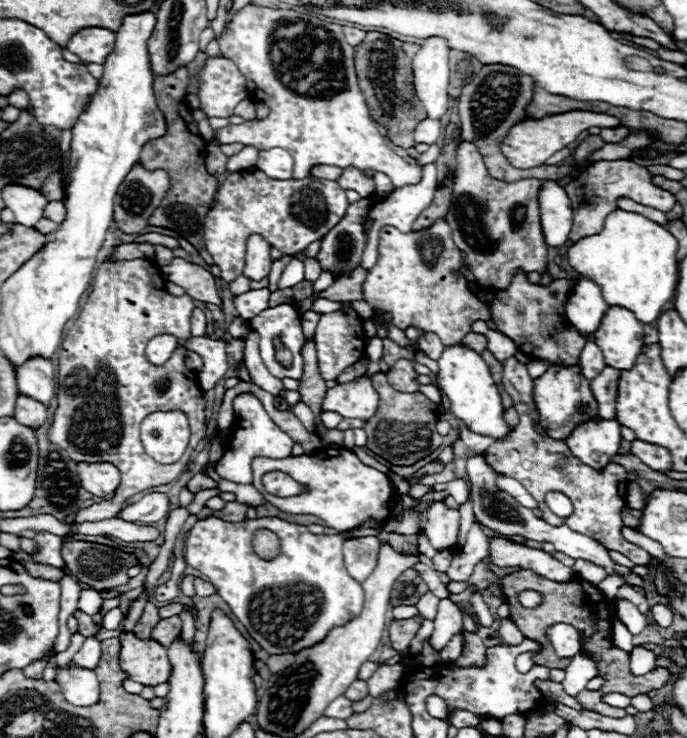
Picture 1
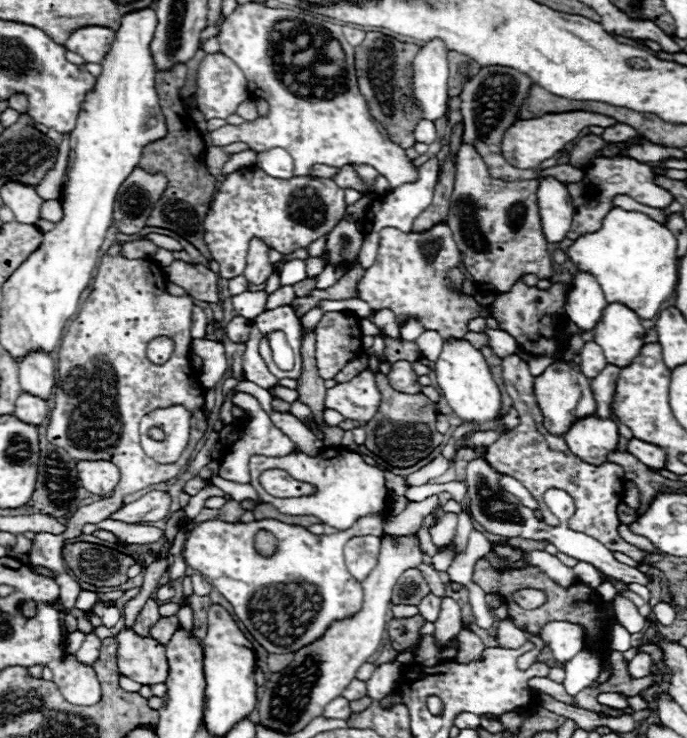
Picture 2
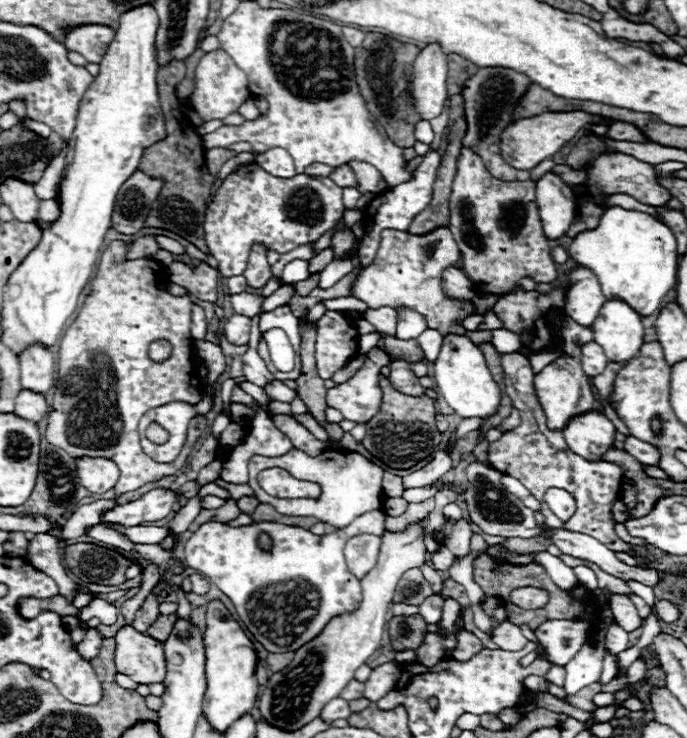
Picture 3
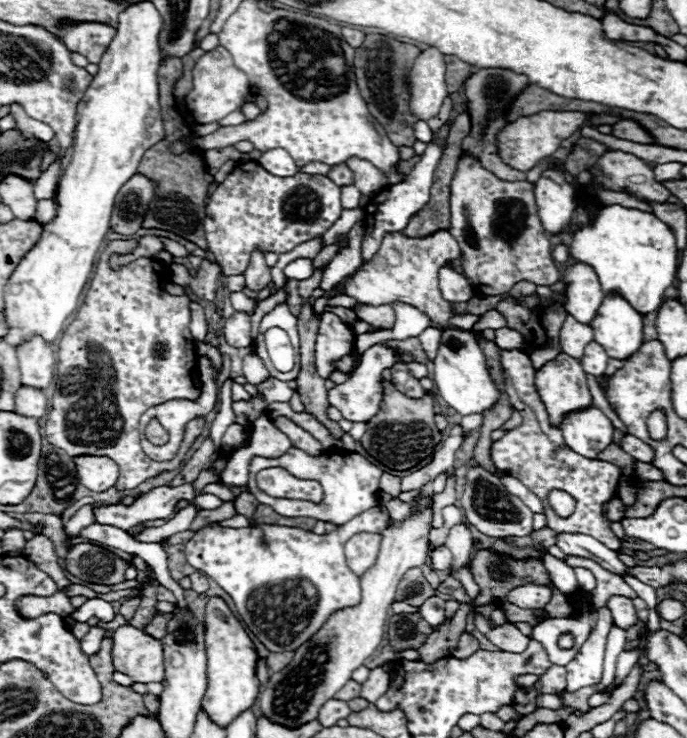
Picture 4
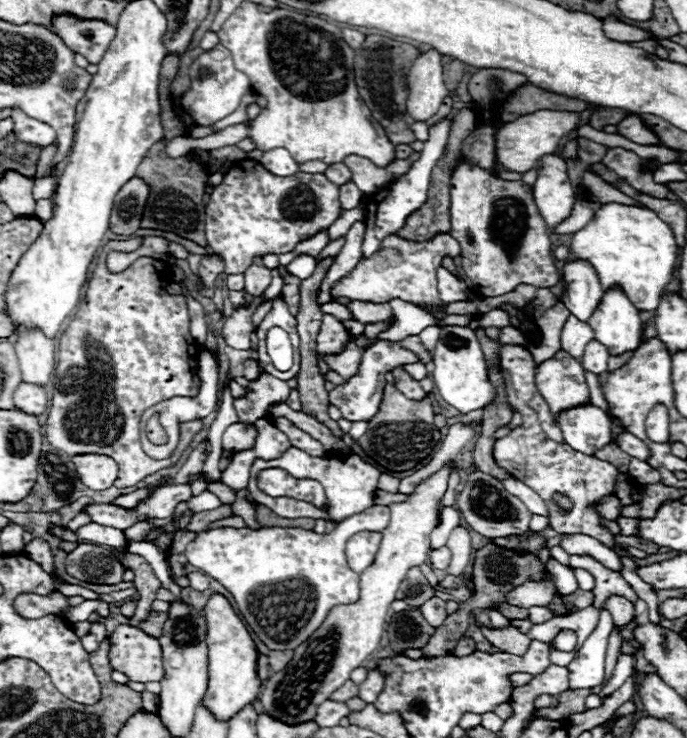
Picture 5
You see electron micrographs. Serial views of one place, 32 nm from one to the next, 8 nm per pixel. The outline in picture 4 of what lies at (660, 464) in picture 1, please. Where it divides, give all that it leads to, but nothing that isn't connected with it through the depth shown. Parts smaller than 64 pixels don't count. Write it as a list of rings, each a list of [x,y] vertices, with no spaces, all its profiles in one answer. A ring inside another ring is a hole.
[[[624,434],[624,436],[622,436],[620,448],[622,448],[624,452],[628,452],[632,458],[640,460],[640,462],[652,462],[652,458],[654,458],[652,448],[650,448],[646,442],[634,438],[632,434]]]

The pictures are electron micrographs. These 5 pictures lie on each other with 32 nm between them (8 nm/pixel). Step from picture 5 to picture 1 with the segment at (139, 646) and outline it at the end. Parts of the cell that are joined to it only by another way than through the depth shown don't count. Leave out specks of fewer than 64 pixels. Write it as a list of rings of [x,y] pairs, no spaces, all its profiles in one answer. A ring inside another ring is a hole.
[[[122,632],[120,636],[120,668],[130,680],[142,686],[156,686],[168,682],[170,660],[166,648],[156,640],[140,640],[132,632]]]

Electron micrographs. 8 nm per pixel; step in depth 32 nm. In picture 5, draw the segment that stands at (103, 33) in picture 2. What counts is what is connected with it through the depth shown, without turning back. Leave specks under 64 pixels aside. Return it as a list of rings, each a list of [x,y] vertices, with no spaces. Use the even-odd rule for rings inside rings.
[[[72,14],[54,16],[52,30],[70,50],[82,54],[90,64],[102,60],[116,34],[116,28],[104,20],[82,20]]]

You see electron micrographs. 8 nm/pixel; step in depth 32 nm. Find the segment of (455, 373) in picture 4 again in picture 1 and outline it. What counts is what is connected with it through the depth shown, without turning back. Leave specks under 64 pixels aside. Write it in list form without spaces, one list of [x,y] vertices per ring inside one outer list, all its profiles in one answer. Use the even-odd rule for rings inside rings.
[[[446,346],[438,360],[438,376],[436,384],[448,396],[452,412],[476,434],[490,434],[494,438],[504,438],[510,428],[504,422],[504,410],[500,402],[498,386],[492,380],[488,364],[482,360],[478,352],[468,346]]]

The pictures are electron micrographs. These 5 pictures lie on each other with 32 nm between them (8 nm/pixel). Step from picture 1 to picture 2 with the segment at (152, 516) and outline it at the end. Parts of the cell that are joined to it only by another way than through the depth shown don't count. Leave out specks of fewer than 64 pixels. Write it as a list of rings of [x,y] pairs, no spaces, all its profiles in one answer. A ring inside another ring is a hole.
[[[152,490],[144,494],[140,500],[120,506],[114,514],[110,514],[110,520],[120,520],[126,524],[142,524],[142,522],[150,524],[170,516],[170,506],[172,496],[168,492]]]

